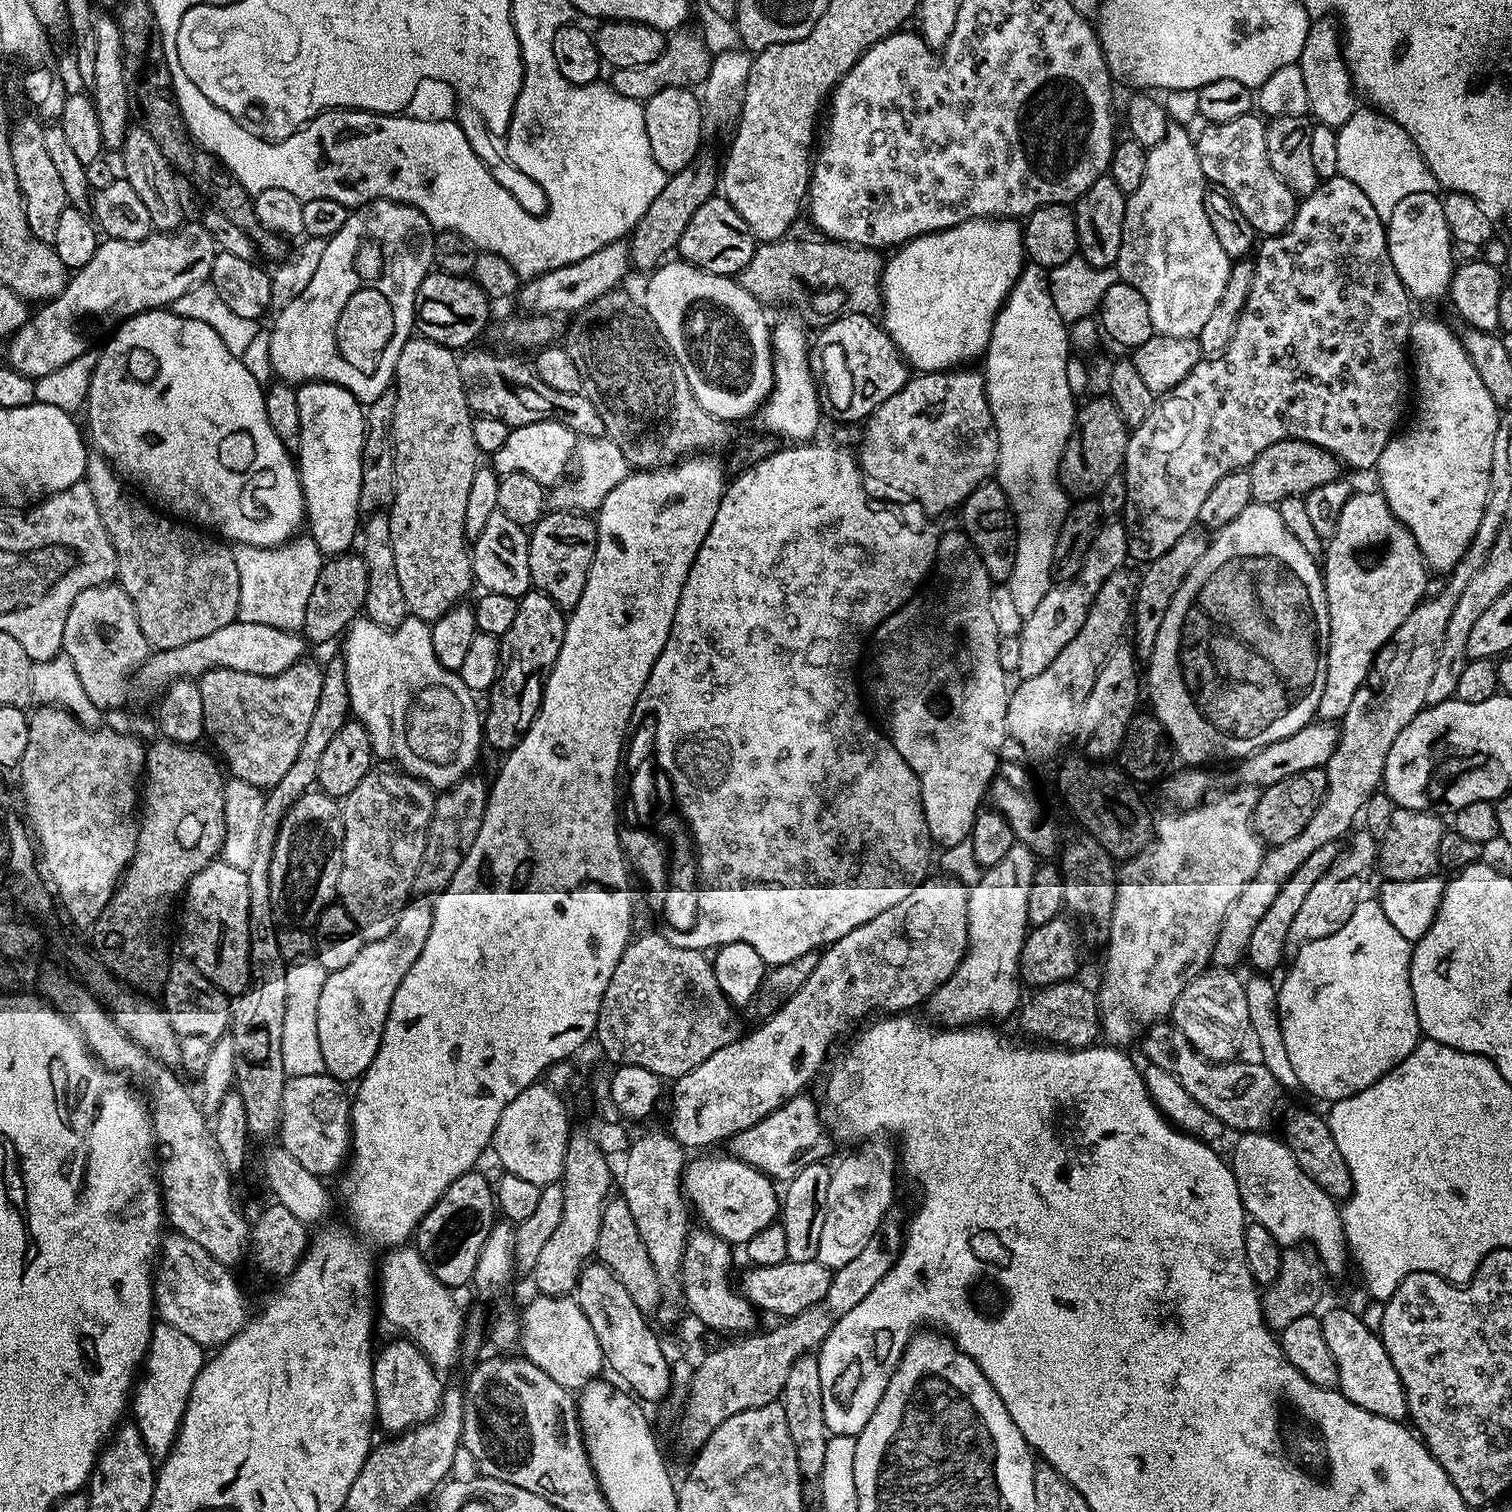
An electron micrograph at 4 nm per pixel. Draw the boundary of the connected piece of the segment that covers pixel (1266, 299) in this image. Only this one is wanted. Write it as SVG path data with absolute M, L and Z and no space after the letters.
M1339 174L1329 180L1321 180L1311 194L1299 201L1296 216L1285 232L1280 232L1277 236L1265 236L1259 241L1254 263L1254 282L1246 298L1244 312L1238 318L1238 330L1234 330L1234 338L1230 338L1230 346L1225 352L1197 362L1190 374L1186 374L1182 382L1178 382L1178 386L1163 393L1153 403L1146 419L1131 429L1122 469L1126 482L1126 506L1122 513L1122 523L1128 532L1128 554L1133 561L1136 559L1147 562L1166 554L1166 550L1170 550L1170 546L1174 546L1174 542L1178 542L1178 538L1182 538L1182 534L1189 532L1199 521L1202 502L1206 502L1206 494L1214 490L1218 478L1226 478L1226 474L1247 469L1254 462L1254 458L1258 458L1258 454L1262 454L1266 446L1274 446L1274 442L1305 440L1326 449L1347 467L1349 464L1352 468L1375 469L1382 450L1386 450L1397 431L1396 423L1408 404L1408 396L1410 404L1408 335L1414 319L1414 304L1402 278L1398 278L1398 270L1394 270L1394 262L1390 262L1385 221L1378 218L1374 205L1366 199L1362 190L1358 190L1358 186L1354 186L1354 182Z

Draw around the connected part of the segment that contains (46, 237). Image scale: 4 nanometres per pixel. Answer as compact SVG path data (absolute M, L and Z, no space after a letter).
M32 114L22 117L15 124L16 121L11 125L8 141L10 142L10 158L14 162L14 174L18 178L18 186L26 206L26 222L34 238L52 245L58 218L62 210L69 207L66 186L62 186L61 178L55 170L52 159L46 154L43 137L44 124Z

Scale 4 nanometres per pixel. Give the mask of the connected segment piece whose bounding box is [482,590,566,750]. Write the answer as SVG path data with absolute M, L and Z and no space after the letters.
M529 590L525 596L519 597L518 614L514 618L514 623L510 630L506 630L504 636L499 637L500 674L486 696L488 712L486 708L482 716L482 736L487 747L489 744L492 748L504 748L503 750L515 748L516 743L523 738L526 730L534 722L540 709L540 699L544 697L544 681L558 658L558 650L562 650L565 623L565 609L558 607L544 592Z

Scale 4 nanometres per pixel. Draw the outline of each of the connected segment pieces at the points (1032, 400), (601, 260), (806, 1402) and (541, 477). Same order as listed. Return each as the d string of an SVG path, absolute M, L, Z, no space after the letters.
M1031 262L1025 263L1020 277L1016 279L1016 284L996 316L988 351L982 360L984 393L988 395L988 405L992 411L992 421L996 427L1000 447L994 476L1008 495L1008 503L1015 515L1018 529L1014 570L1006 586L1014 597L1018 614L1024 617L1034 614L1034 610L1042 603L1042 598L1046 598L1049 588L1054 583L1052 555L1056 545L1056 533L1060 531L1070 507L1069 493L1058 479L1060 460L1074 435L1078 411L1077 397L1072 395L1069 383L1066 382L1069 357L1070 328L1062 315L1058 314L1051 298L1049 269Z
M615 240L602 250L594 250L594 254L586 254L573 264L567 264L561 268L550 270L541 276L525 279L520 285L520 291L514 297L521 313L529 316L551 316L556 312L568 312L575 314L581 312L590 302L602 298L602 294L615 292L621 287L624 275L632 268L632 256L628 253L628 246L624 240Z
M815 1353L800 1355L790 1368L789 1377L780 1402L786 1410L786 1422L789 1423L790 1438L794 1441L795 1453L801 1479L812 1486L817 1485L822 1474L822 1465L826 1458L826 1442L830 1435L825 1426L825 1414L822 1405L822 1378L818 1373L819 1357Z
M557 420L546 422L530 422L526 426L512 428L506 442L497 452L491 453L490 466L497 476L506 474L530 474L538 483L545 486L555 486L565 479L567 470L574 460L576 451L576 433L570 431L566 425Z

